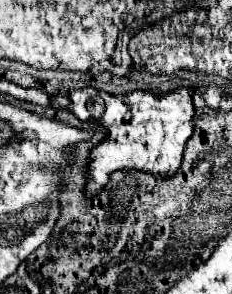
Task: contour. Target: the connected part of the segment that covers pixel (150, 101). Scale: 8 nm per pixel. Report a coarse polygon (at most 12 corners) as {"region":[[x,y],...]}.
{"region":[[189,87],[109,95],[77,89],[69,109],[107,139],[91,151],[87,195],[119,169],[173,175],[193,135]]}

